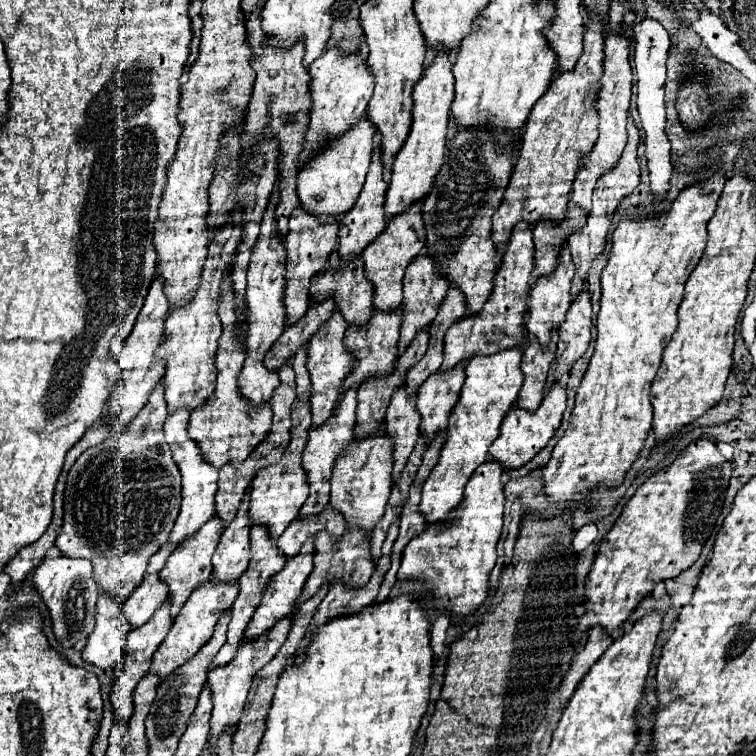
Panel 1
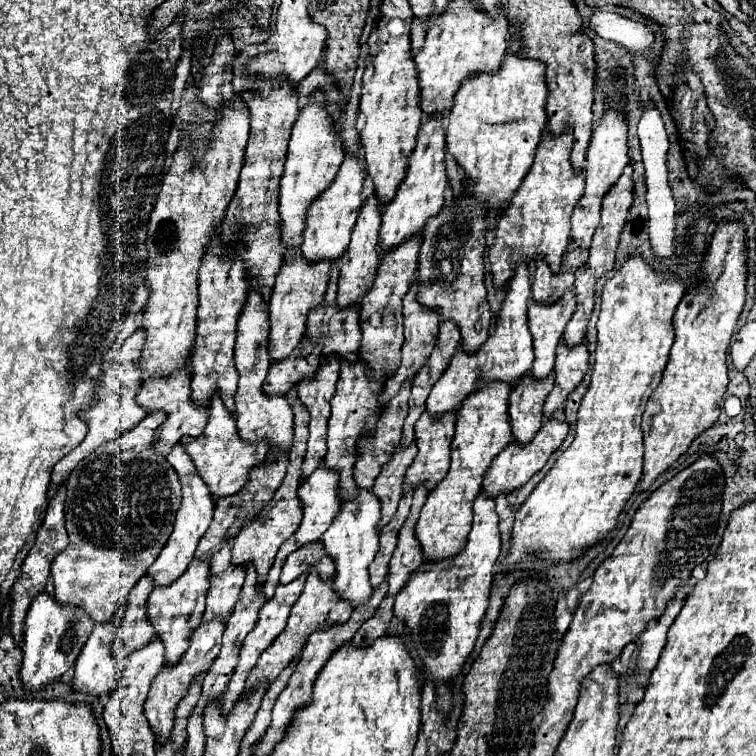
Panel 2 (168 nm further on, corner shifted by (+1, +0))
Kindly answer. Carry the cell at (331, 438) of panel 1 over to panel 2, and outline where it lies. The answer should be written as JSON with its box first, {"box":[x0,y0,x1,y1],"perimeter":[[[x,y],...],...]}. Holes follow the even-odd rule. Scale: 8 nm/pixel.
{"box":[263,462,339,600],"perimeter":[[[323,462],[319,464],[319,468],[299,486],[297,490],[297,496],[301,500],[301,506],[303,506],[303,520],[301,520],[301,526],[299,530],[279,548],[277,552],[277,560],[275,564],[271,566],[271,572],[267,576],[267,582],[263,586],[263,594],[267,600],[271,600],[271,596],[275,594],[275,588],[279,584],[279,574],[281,574],[281,568],[283,568],[283,560],[295,550],[295,548],[301,548],[303,544],[311,544],[315,540],[321,540],[323,538],[323,532],[327,530],[327,524],[331,524],[331,520],[335,518],[335,512],[339,512],[339,490],[337,490],[337,482],[339,482],[339,476],[337,472],[331,472],[327,468],[323,468]]]}

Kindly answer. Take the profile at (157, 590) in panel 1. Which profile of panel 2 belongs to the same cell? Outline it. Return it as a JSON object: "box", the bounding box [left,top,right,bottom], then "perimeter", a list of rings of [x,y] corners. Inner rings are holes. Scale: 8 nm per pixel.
{"box":[113,606,155,664],"perimeter":[[[129,606],[123,620],[117,624],[117,644],[113,644],[113,656],[117,662],[125,664],[127,656],[143,644],[149,644],[155,630],[153,624],[145,618],[147,606]]]}

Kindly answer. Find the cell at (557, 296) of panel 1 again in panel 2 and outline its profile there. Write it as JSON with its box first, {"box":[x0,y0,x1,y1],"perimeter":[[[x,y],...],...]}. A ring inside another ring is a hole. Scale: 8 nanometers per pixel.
{"box":[529,290,575,378],"perimeter":[[[567,290],[559,302],[545,306],[533,302],[529,308],[529,330],[533,334],[535,362],[533,376],[547,378],[553,372],[555,348],[563,338],[563,328],[575,312],[575,294]]]}

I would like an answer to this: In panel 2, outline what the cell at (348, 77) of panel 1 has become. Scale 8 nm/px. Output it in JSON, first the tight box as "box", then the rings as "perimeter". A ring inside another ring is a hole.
{"box":[279,92,345,250],"perimeter":[[[313,92],[309,96],[307,108],[299,114],[293,126],[287,162],[285,162],[285,170],[283,170],[281,186],[279,186],[279,232],[281,232],[281,242],[285,250],[301,248],[307,208],[311,200],[315,200],[315,196],[319,196],[319,192],[323,192],[323,188],[331,184],[343,158],[345,158],[345,152],[341,148],[341,140],[335,134],[335,128],[325,112],[325,92]]]}

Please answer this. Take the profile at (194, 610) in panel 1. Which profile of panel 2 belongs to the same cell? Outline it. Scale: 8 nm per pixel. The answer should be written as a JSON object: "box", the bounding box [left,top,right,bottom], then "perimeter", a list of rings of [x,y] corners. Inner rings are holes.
{"box":[145,620,225,742],"perimeter":[[[221,620],[201,622],[201,626],[193,632],[189,650],[185,652],[181,662],[175,664],[175,666],[163,666],[161,672],[155,676],[155,680],[151,684],[151,690],[149,690],[149,696],[147,696],[147,702],[145,702],[145,716],[147,716],[149,726],[151,726],[151,730],[157,738],[155,742],[167,740],[167,736],[171,734],[171,728],[175,724],[175,708],[179,706],[179,700],[187,694],[187,688],[191,686],[191,680],[195,680],[195,676],[207,672],[211,668],[211,664],[215,662],[215,658],[219,656],[223,630],[225,630],[225,624]]]}

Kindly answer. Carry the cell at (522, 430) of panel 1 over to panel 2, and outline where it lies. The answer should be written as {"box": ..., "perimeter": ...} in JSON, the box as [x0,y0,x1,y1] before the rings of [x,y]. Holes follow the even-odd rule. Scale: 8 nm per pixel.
{"box":[483,412,569,498],"perimeter":[[[557,412],[551,420],[547,420],[543,424],[543,428],[537,432],[537,436],[529,444],[525,444],[525,446],[515,444],[515,442],[507,444],[507,448],[491,462],[491,468],[489,468],[489,472],[487,472],[485,480],[483,480],[485,496],[497,498],[499,494],[509,494],[509,492],[521,488],[523,484],[527,484],[531,480],[531,476],[537,474],[547,464],[551,454],[555,450],[559,450],[559,446],[563,444],[565,436],[567,436],[567,430],[569,430],[569,426],[565,422],[559,422],[559,412]]]}

